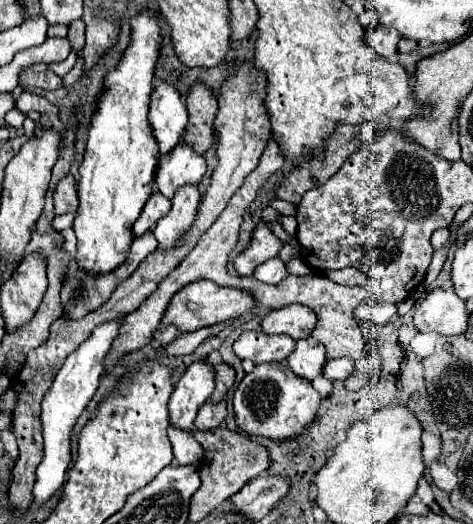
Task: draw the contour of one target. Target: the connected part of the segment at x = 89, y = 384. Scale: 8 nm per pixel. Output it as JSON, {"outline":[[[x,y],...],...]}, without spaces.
{"outline":[[[121,320],[107,322],[95,328],[95,332],[89,336],[87,342],[83,342],[63,364],[59,374],[53,380],[53,386],[43,398],[43,438],[45,438],[45,456],[37,468],[37,482],[33,488],[35,504],[43,506],[51,500],[51,496],[65,484],[65,474],[71,462],[71,434],[77,418],[83,414],[87,404],[97,392],[99,378],[103,374],[103,356],[107,354],[107,348],[111,346],[111,336],[115,336],[115,328],[119,328]]]}

